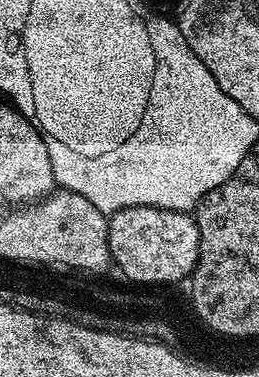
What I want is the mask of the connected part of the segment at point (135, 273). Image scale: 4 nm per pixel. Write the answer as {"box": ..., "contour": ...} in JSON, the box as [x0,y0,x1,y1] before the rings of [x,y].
{"box":[107,207,199,287],"contour":[[[125,207],[110,214],[107,238],[111,260],[139,287],[164,287],[180,283],[195,272],[199,258],[199,228],[194,216],[182,209]]]}

